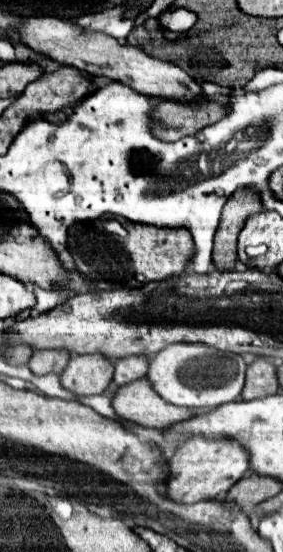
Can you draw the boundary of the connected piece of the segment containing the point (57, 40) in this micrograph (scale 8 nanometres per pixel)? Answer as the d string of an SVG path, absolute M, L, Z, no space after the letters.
M19 17L17 33L23 45L31 51L57 61L59 65L73 65L81 71L87 71L93 77L109 77L121 83L127 83L135 91L145 95L155 95L161 99L177 99L177 101L191 101L201 97L201 89L195 79L191 79L181 67L155 59L141 51L141 47L121 45L117 39L103 35L103 33L85 33L81 25L67 17Z

